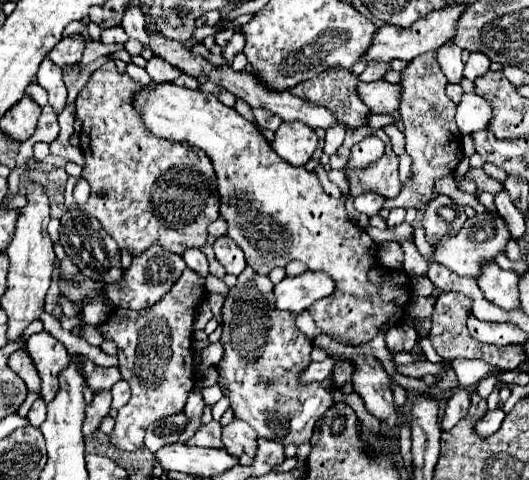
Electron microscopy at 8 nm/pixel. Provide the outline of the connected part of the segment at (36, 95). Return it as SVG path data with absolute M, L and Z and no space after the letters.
M37 83L30 84L25 93L29 95L40 107L44 107L48 103L47 92Z

